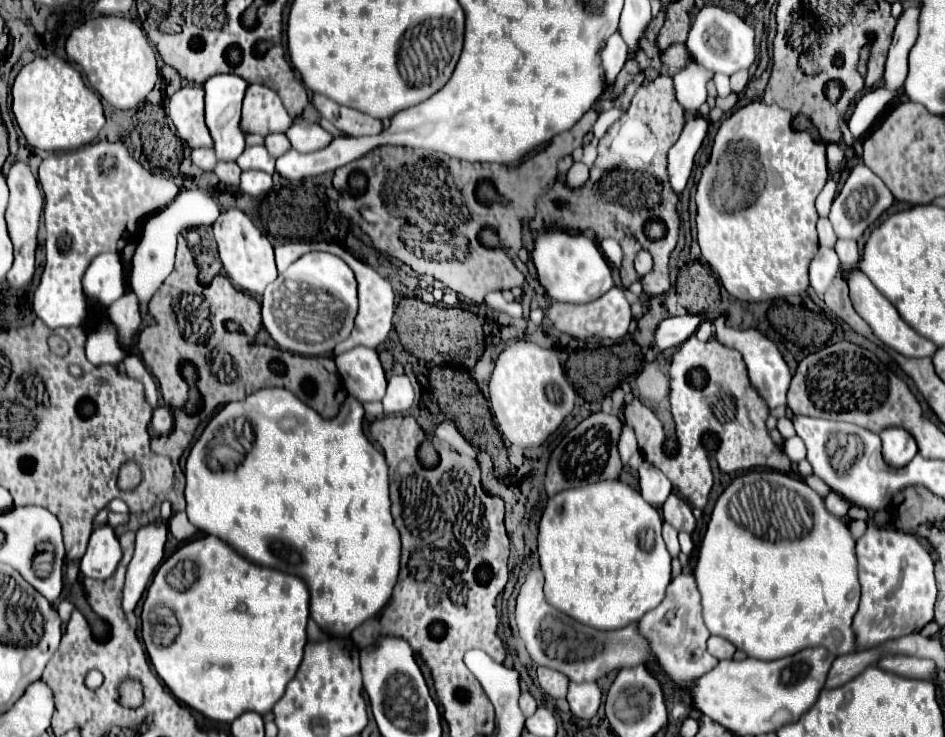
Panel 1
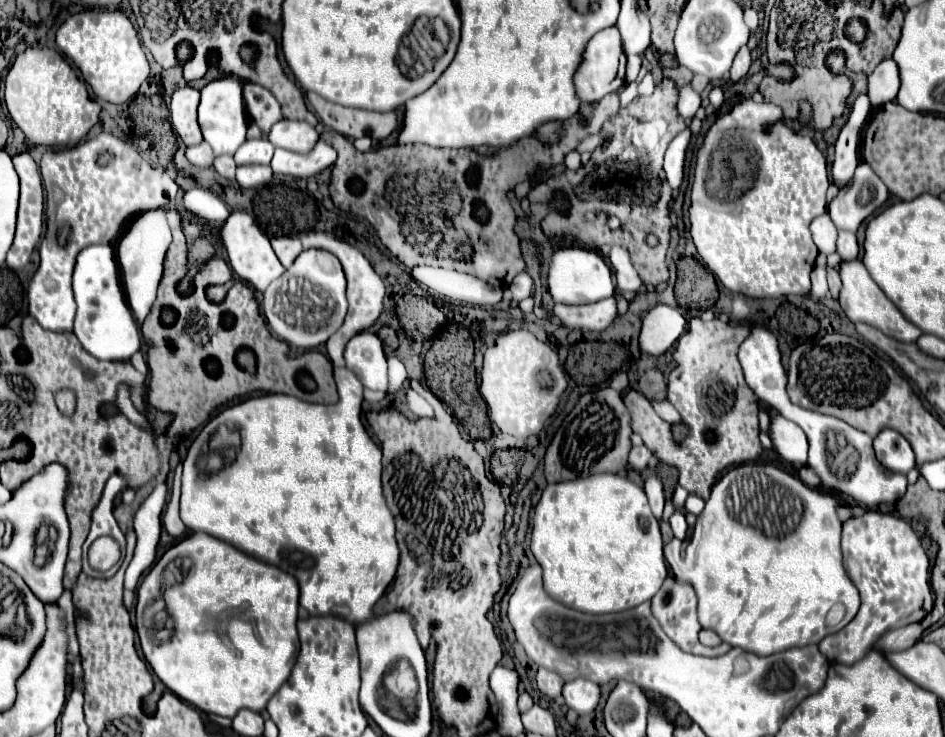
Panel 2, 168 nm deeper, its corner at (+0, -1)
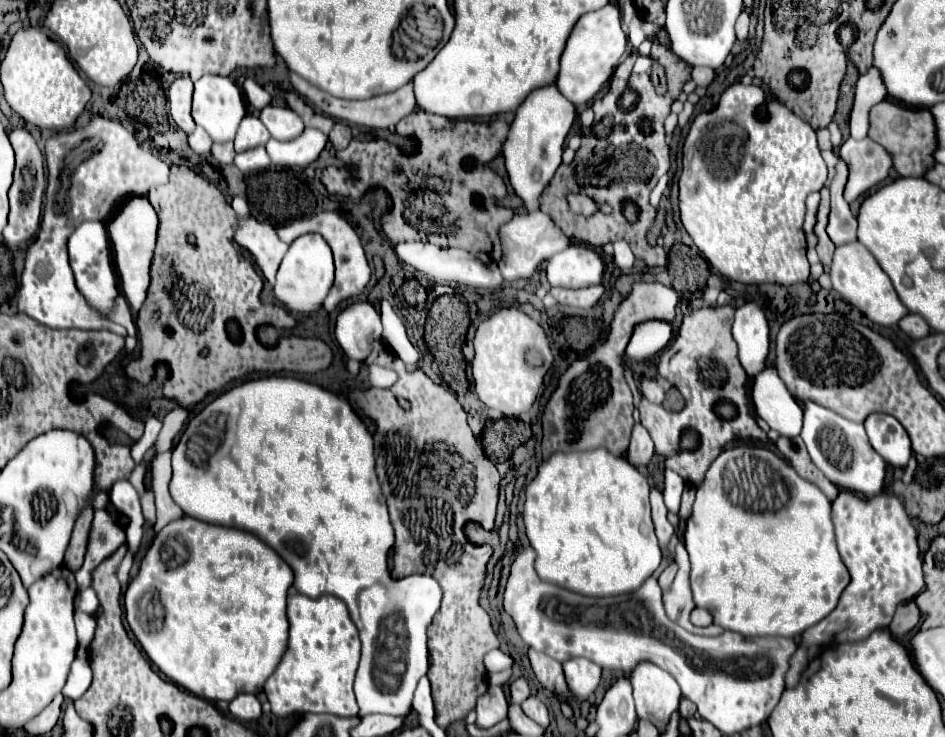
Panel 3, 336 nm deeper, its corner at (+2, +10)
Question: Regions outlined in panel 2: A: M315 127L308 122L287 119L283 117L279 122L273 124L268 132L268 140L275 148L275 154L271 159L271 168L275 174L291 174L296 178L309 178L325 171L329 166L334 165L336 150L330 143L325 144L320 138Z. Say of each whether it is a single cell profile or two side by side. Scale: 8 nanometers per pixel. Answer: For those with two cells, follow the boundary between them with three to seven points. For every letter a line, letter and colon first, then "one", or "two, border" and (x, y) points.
A: two, border (317, 139), (305, 153), (290, 151), (283, 147), (279, 148)

